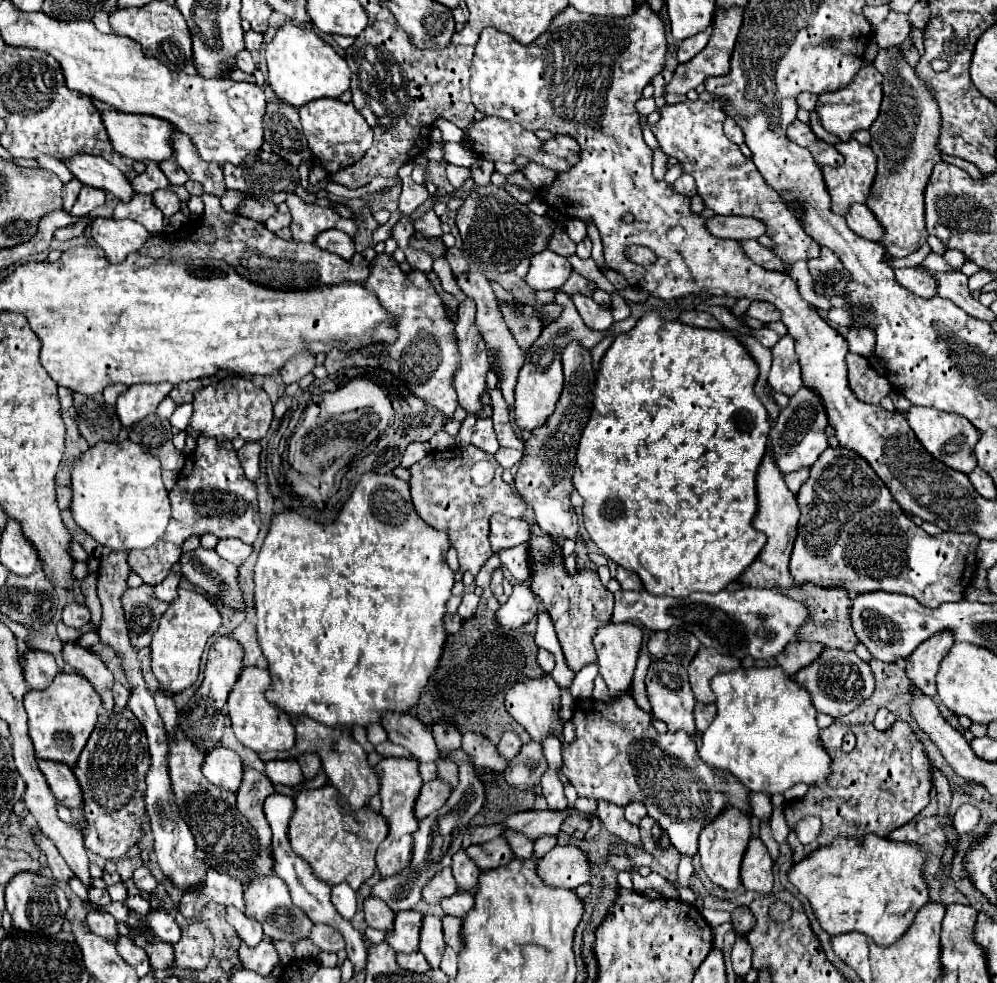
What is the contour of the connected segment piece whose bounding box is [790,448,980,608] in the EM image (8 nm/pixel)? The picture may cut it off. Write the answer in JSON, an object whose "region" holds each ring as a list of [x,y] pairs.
{"region":[[[826,448],[824,454],[816,460],[816,464],[812,466],[810,478],[802,484],[800,492],[798,492],[798,506],[800,506],[800,524],[798,524],[798,538],[794,544],[794,552],[792,552],[792,560],[790,560],[790,572],[796,584],[802,582],[814,582],[814,584],[822,584],[822,586],[844,586],[848,592],[852,594],[862,594],[862,592],[876,592],[876,590],[884,590],[884,592],[898,592],[898,594],[908,594],[912,598],[916,598],[922,606],[926,608],[938,608],[944,602],[958,602],[964,598],[964,590],[970,586],[974,572],[978,568],[976,564],[976,548],[980,538],[974,534],[958,534],[958,532],[942,532],[938,536],[928,536],[920,526],[916,526],[908,514],[904,514],[898,506],[898,502],[892,498],[890,490],[886,488],[886,484],[876,476],[876,472],[868,466],[868,462],[864,458],[860,458],[856,452],[850,452],[846,448]]]}

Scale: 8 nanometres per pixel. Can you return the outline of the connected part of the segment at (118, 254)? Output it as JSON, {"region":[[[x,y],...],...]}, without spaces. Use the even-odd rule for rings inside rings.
{"region":[[[98,216],[92,220],[90,228],[96,244],[114,264],[120,264],[122,260],[126,260],[128,254],[138,252],[150,236],[146,228],[142,228],[142,224],[134,220],[114,220]]]}

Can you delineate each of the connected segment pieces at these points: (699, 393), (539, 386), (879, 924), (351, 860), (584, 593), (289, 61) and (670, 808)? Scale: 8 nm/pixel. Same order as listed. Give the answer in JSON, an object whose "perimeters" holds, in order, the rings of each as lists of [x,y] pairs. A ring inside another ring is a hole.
{"perimeters":[[[[646,312],[632,330],[618,334],[612,346],[606,350],[600,360],[600,370],[596,376],[594,388],[594,408],[590,420],[582,432],[576,450],[576,470],[572,476],[574,488],[584,498],[584,526],[592,538],[592,542],[600,548],[600,552],[616,562],[622,568],[634,570],[644,590],[650,594],[664,596],[688,596],[692,592],[714,594],[724,590],[732,580],[736,580],[758,556],[764,546],[764,536],[752,528],[752,518],[758,512],[758,492],[756,492],[756,470],[766,452],[768,432],[770,432],[770,416],[754,396],[754,380],[758,380],[758,366],[746,346],[738,340],[738,336],[730,330],[710,330],[710,328],[694,328],[680,322],[664,320],[658,312]]],[[[556,292],[556,302],[564,306],[560,318],[548,326],[542,328],[540,338],[532,344],[530,352],[526,354],[526,362],[518,374],[518,384],[516,384],[516,406],[514,406],[514,422],[520,430],[534,430],[546,422],[546,418],[554,412],[556,402],[562,394],[564,388],[564,374],[562,374],[562,352],[566,344],[572,340],[582,344],[584,348],[594,348],[606,332],[592,332],[586,328],[582,322],[578,310],[574,308],[572,300],[564,292]]],[[[866,836],[862,842],[838,838],[830,846],[818,848],[818,852],[794,864],[788,870],[788,880],[802,896],[808,898],[822,930],[826,930],[830,936],[860,932],[870,936],[878,946],[890,946],[908,930],[916,912],[928,902],[928,890],[922,880],[922,862],[924,854],[908,842],[892,842],[878,836]]],[[[330,784],[318,790],[300,790],[294,804],[296,810],[290,818],[288,830],[294,852],[302,856],[302,860],[312,866],[312,872],[318,874],[320,880],[326,880],[326,884],[336,886],[340,882],[348,882],[354,890],[358,890],[358,886],[376,870],[374,854],[378,844],[386,838],[386,818],[382,818],[380,812],[374,812],[370,806],[364,806],[358,812],[342,812],[338,792]]],[[[532,534],[530,536],[530,564],[534,564],[534,576],[526,580],[526,586],[542,600],[546,612],[550,614],[564,658],[568,666],[578,672],[582,666],[596,660],[596,652],[592,646],[592,638],[596,634],[596,628],[610,620],[614,596],[606,592],[604,584],[598,578],[596,570],[580,568],[576,574],[568,574],[564,566],[562,548],[558,542],[548,534]]],[[[284,24],[278,28],[276,36],[266,44],[266,66],[268,84],[276,98],[294,108],[300,108],[316,98],[338,98],[350,88],[352,72],[346,60],[312,30],[304,30],[294,24]]],[[[630,694],[618,696],[618,700],[610,698],[610,702],[606,704],[606,712],[604,706],[600,706],[600,712],[574,712],[572,724],[576,728],[576,742],[562,742],[562,772],[576,788],[578,796],[606,800],[618,806],[626,806],[630,804],[630,800],[642,802],[648,810],[648,816],[652,816],[660,824],[660,828],[670,836],[670,842],[678,848],[678,852],[694,856],[698,850],[700,830],[710,820],[714,820],[726,804],[738,806],[740,810],[748,812],[748,790],[742,788],[738,780],[730,780],[730,776],[714,772],[714,768],[710,768],[698,756],[696,742],[686,732],[658,734],[656,730],[652,730],[650,714],[638,708]]]]}

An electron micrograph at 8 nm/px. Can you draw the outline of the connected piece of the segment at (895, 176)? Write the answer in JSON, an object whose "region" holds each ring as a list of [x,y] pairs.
{"region":[[[898,48],[878,50],[874,66],[884,76],[884,100],[880,116],[870,128],[870,148],[878,158],[878,172],[866,206],[884,228],[884,236],[878,242],[886,254],[890,258],[904,258],[926,244],[928,238],[924,226],[924,186],[934,164],[940,162],[940,152],[934,148],[940,130],[940,110]]]}

